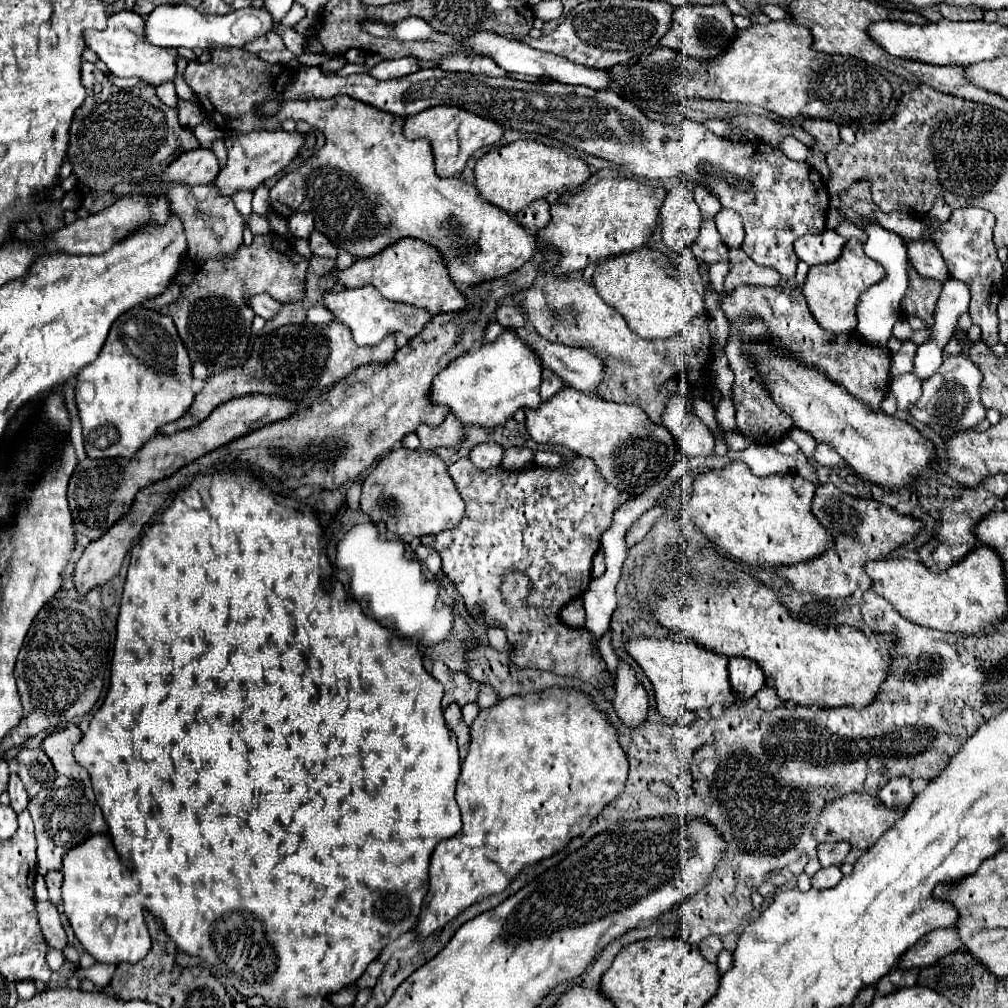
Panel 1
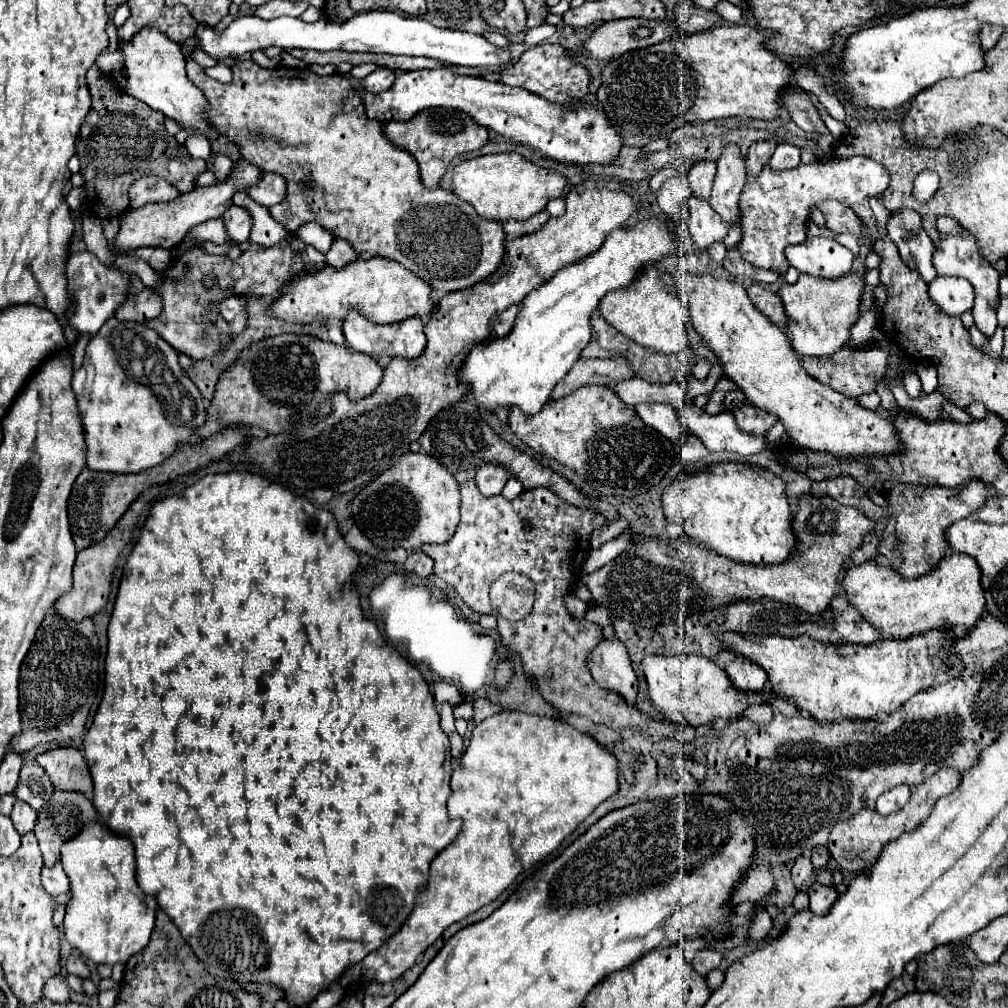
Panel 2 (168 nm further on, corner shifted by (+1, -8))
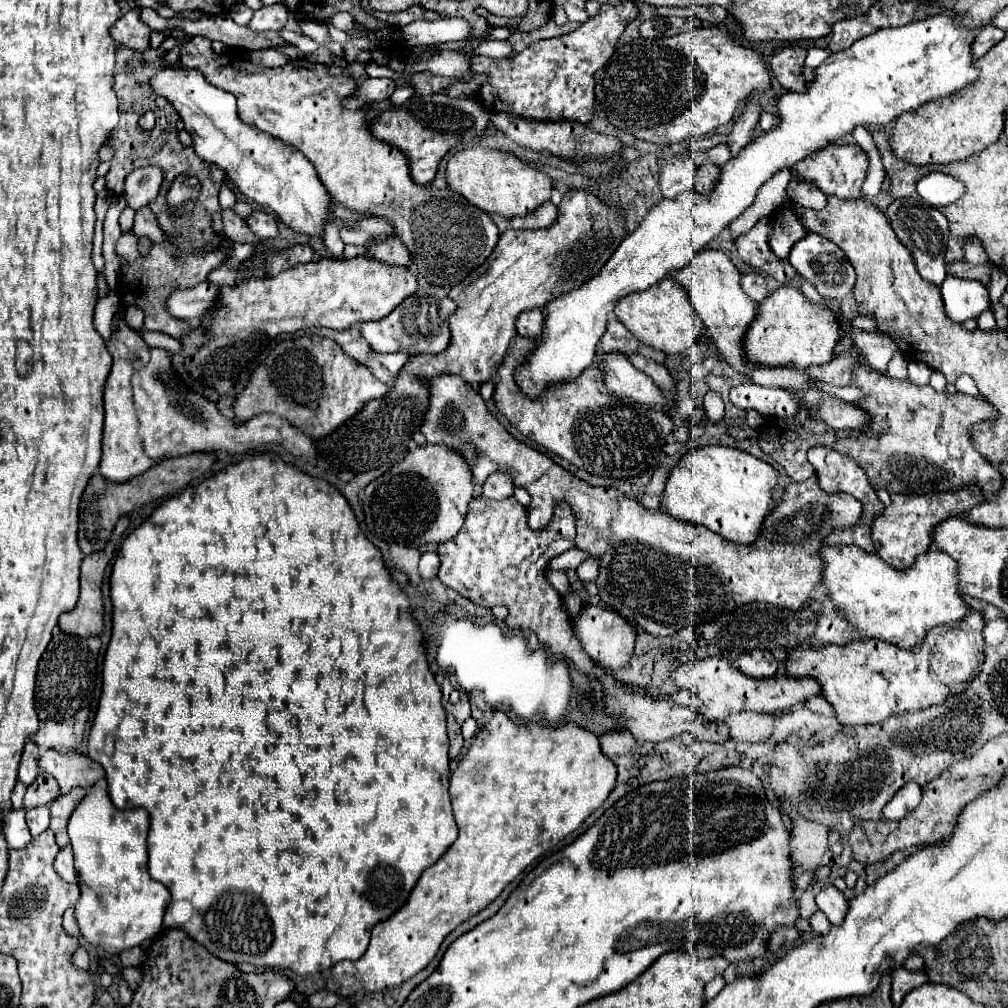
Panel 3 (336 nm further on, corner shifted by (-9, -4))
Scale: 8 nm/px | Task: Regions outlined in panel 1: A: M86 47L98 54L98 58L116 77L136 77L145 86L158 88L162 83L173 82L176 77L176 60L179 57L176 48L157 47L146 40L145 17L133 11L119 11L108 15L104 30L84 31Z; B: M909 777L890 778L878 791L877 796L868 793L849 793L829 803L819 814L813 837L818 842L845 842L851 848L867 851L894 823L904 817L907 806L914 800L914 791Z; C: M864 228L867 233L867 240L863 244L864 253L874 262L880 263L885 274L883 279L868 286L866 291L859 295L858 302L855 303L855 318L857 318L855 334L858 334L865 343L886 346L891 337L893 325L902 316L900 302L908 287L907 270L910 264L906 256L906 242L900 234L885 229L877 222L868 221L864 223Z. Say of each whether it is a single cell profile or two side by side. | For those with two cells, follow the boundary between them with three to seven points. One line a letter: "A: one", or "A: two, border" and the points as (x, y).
A: one
B: two, border (877, 795), (888, 807), (906, 806)
C: one

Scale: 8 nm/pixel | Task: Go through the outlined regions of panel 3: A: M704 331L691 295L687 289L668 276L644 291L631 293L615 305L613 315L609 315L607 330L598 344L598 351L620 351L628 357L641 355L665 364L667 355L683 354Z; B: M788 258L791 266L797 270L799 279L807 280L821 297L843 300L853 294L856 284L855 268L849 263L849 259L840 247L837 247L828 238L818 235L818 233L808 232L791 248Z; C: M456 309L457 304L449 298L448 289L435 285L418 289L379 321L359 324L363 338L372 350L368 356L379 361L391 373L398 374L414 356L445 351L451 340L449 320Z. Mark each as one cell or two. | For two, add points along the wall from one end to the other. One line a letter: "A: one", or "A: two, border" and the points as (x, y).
A: two, border (613, 315), (643, 343), (661, 350), (666, 355)
B: one
C: two, border (372, 351), (375, 350), (379, 353), (403, 351), (414, 355)

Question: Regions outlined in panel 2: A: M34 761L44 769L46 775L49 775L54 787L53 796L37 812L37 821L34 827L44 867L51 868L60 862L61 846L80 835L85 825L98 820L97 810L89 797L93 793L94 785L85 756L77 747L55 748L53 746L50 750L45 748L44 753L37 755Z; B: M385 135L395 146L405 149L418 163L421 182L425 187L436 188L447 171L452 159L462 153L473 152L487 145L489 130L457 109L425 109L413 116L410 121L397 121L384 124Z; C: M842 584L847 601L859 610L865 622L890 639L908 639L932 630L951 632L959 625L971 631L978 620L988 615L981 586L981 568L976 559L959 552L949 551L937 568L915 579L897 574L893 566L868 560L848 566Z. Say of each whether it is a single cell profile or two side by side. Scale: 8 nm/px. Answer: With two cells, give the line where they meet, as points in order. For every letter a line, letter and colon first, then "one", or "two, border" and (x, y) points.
A: two, border (54, 790), (75, 790), (88, 795)
B: one
C: one

